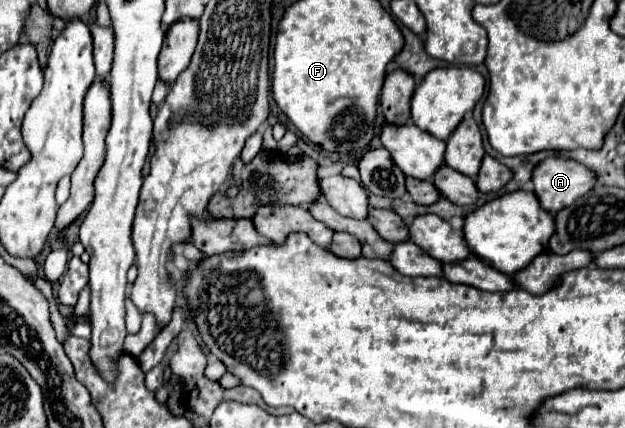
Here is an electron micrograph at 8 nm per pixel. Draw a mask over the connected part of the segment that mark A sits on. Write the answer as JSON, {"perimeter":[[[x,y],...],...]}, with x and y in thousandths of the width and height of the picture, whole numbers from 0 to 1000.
{"perimeter":[[[877,367],[851,404],[854,451],[867,484],[880,498],[912,484],[925,460],[938,456],[950,432],[950,400],[918,371]]]}

